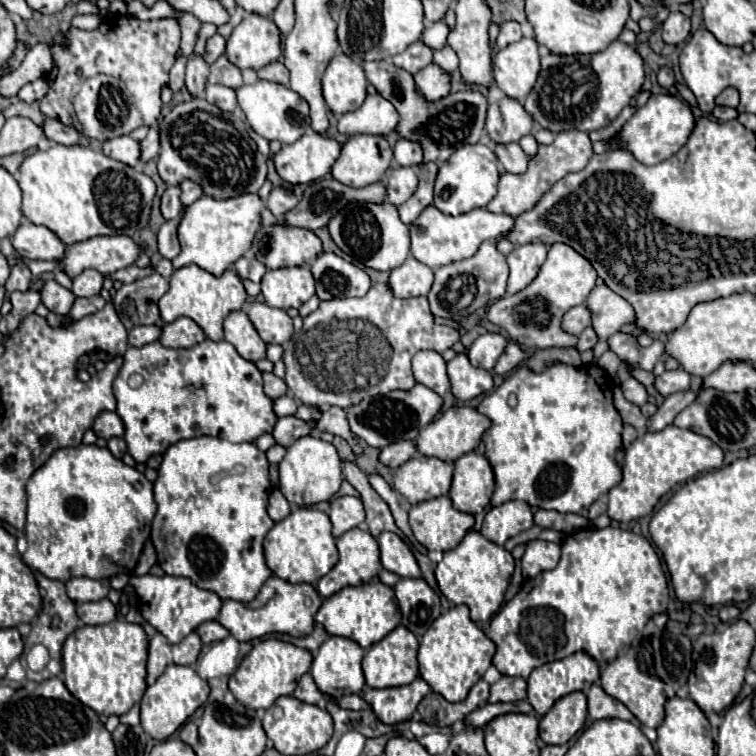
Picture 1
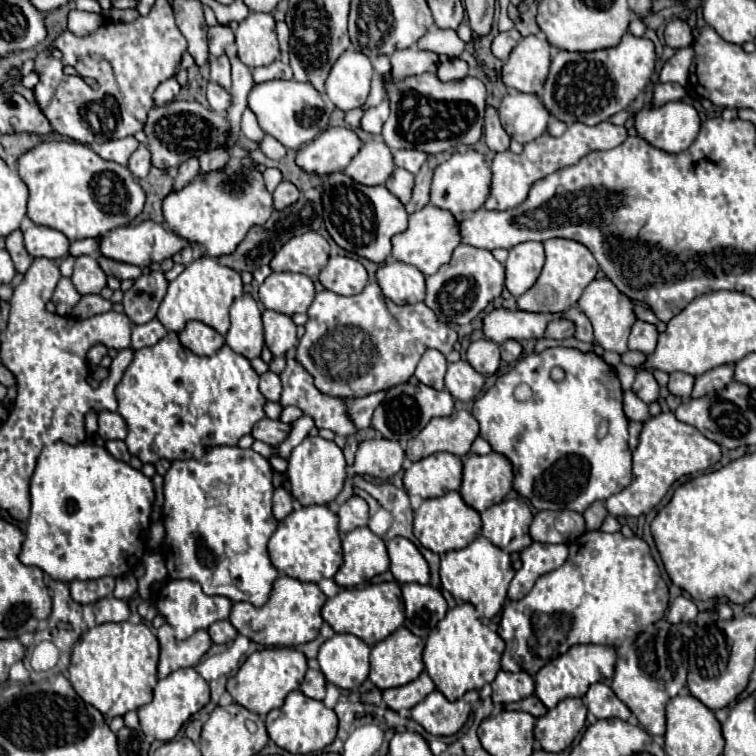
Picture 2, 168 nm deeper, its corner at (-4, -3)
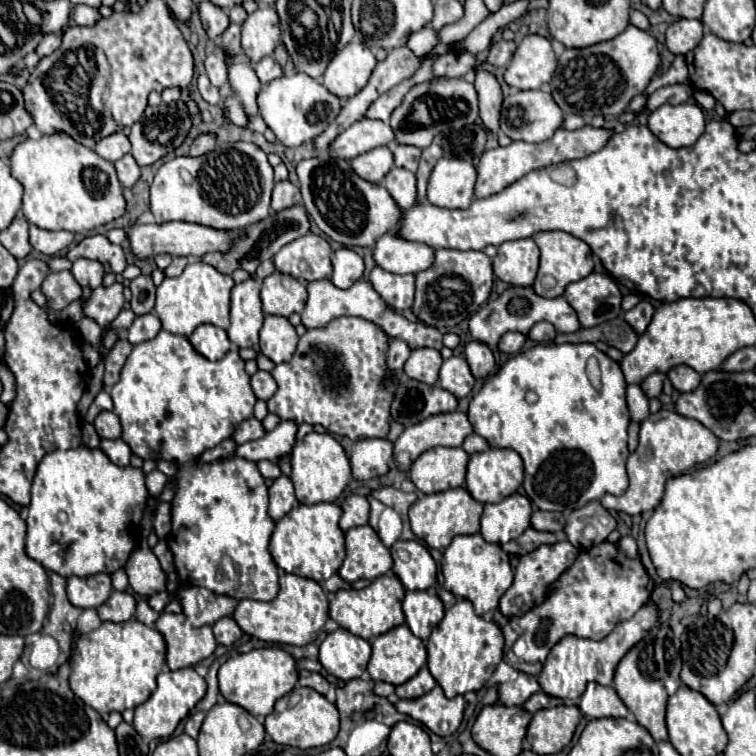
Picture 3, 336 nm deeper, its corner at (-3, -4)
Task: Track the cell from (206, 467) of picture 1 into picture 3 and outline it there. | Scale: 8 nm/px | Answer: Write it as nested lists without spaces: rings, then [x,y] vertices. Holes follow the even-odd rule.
[[[227,459],[209,465],[187,465],[175,475],[177,493],[173,499],[173,527],[167,535],[175,569],[183,585],[207,587],[235,599],[271,601],[279,593],[277,565],[269,555],[269,537],[275,521],[267,513],[267,485],[257,465],[247,459]],[[223,557],[231,557],[239,567],[235,585],[213,585],[213,575]]]

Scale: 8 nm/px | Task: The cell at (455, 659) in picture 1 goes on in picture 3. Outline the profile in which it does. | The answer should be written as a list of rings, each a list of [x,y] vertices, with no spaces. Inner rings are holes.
[[[459,599],[451,609],[445,611],[445,617],[433,629],[427,641],[427,653],[429,671],[443,687],[447,697],[479,691],[491,679],[495,667],[503,659],[503,633],[497,623],[479,617],[467,599]]]

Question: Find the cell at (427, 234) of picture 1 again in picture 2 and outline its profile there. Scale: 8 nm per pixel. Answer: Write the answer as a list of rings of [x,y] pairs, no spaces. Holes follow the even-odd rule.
[[[428,204],[422,210],[410,214],[410,222],[408,222],[408,230],[406,232],[394,236],[392,256],[396,260],[400,260],[400,262],[416,266],[422,274],[430,276],[440,266],[444,266],[446,262],[450,262],[452,252],[456,250],[458,244],[462,244],[460,224],[462,224],[462,218],[450,214],[448,210],[442,210],[442,208],[436,208],[436,206]]]

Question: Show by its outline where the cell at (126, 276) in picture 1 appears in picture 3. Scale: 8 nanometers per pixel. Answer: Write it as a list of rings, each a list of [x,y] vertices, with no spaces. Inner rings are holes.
[[[101,233],[85,237],[81,243],[71,245],[69,251],[63,257],[69,259],[69,261],[75,261],[79,257],[87,257],[87,259],[95,259],[95,261],[101,261],[101,263],[109,263],[113,273],[123,273],[123,269],[127,265],[123,249],[119,245],[111,243]]]

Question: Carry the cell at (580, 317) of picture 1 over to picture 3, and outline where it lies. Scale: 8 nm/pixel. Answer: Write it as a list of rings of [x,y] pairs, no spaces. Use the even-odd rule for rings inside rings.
[[[543,321],[543,323],[535,323],[527,335],[529,335],[529,339],[533,339],[537,343],[551,343],[555,339],[557,331],[555,331],[555,327],[551,323]]]

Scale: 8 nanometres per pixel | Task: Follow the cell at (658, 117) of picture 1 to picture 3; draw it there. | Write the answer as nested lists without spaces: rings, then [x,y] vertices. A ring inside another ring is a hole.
[[[697,103],[661,105],[649,115],[649,129],[665,145],[677,149],[693,145],[705,131],[705,115]]]

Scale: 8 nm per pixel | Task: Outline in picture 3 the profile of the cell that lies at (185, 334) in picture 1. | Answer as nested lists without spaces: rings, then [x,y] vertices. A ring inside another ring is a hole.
[[[199,325],[193,331],[193,335],[189,337],[189,341],[209,361],[221,359],[231,349],[231,341],[227,337],[227,331],[221,327],[215,327],[215,325]]]

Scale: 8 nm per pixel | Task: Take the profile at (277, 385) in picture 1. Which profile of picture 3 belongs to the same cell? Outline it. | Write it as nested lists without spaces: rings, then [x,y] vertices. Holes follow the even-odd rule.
[[[257,371],[255,375],[251,375],[251,389],[253,389],[253,393],[255,393],[257,399],[267,401],[267,399],[271,399],[275,395],[277,383],[271,377],[269,371]]]

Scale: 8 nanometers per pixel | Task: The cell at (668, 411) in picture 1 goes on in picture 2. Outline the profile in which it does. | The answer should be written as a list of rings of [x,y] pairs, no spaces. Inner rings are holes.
[[[730,364],[730,366],[718,366],[718,368],[698,376],[694,382],[694,388],[692,388],[692,398],[702,398],[710,392],[724,388],[728,382],[732,382],[732,372],[734,372],[734,366]]]

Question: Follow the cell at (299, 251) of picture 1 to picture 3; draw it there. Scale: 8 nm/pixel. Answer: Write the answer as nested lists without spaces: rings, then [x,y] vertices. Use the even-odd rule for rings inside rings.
[[[307,233],[281,247],[281,251],[275,255],[273,261],[281,273],[305,281],[327,279],[331,277],[333,271],[329,243],[313,233]]]

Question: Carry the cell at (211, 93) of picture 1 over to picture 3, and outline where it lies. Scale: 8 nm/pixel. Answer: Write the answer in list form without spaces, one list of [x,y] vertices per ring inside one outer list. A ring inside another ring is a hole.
[[[201,73],[201,75],[199,75],[197,87],[199,87],[199,93],[201,93],[201,97],[203,97],[207,103],[211,103],[211,105],[217,105],[217,103],[221,101],[221,93],[219,93],[219,89],[211,85],[211,81],[209,81],[209,77],[207,77],[205,73]]]

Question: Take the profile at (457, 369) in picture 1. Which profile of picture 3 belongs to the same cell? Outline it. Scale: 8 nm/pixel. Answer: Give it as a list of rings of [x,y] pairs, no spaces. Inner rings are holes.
[[[453,355],[453,357],[443,361],[441,371],[439,371],[439,385],[445,391],[453,393],[457,399],[471,393],[471,389],[475,385],[475,379],[469,371],[467,361],[461,355]]]

